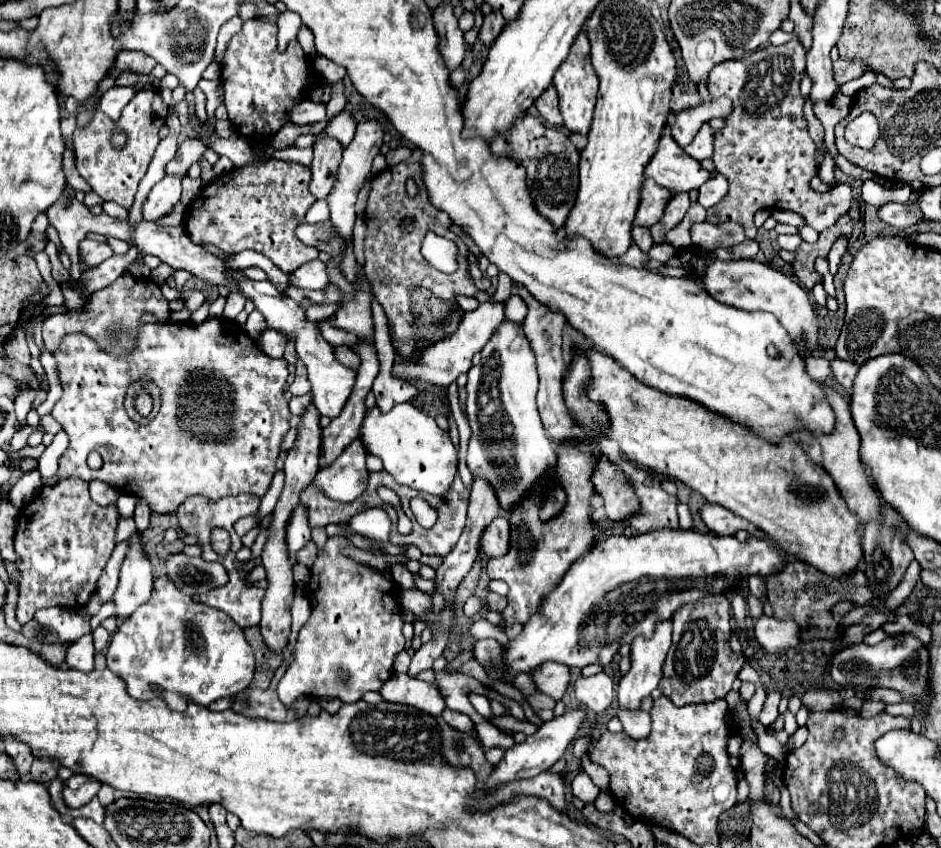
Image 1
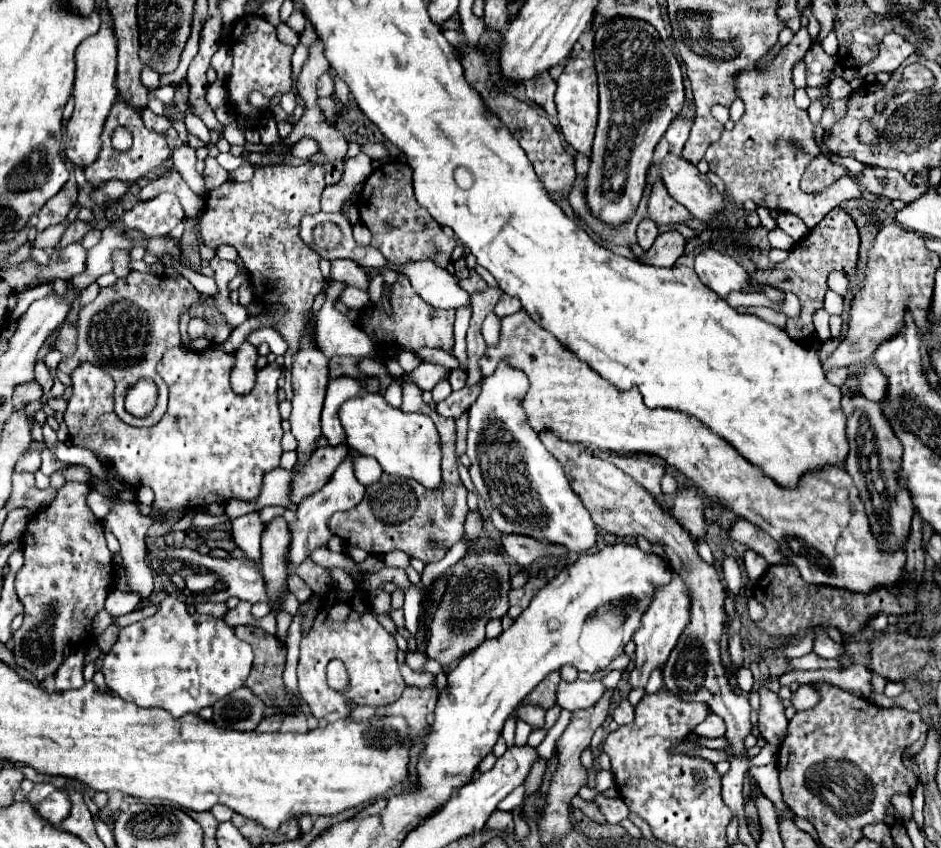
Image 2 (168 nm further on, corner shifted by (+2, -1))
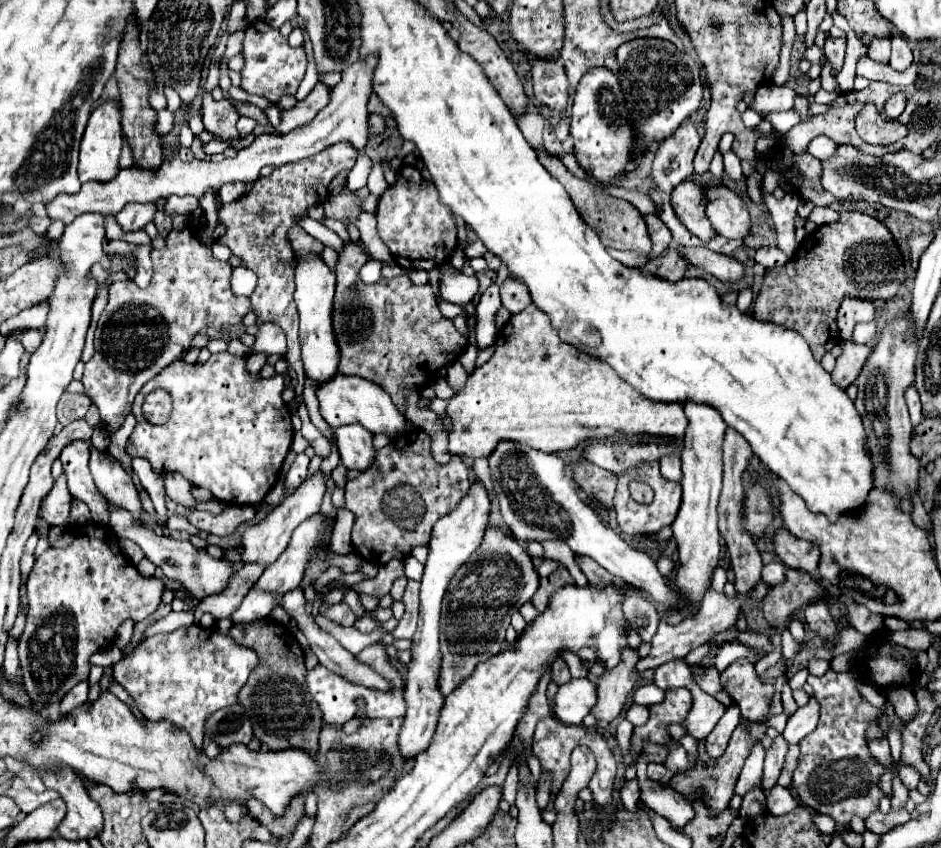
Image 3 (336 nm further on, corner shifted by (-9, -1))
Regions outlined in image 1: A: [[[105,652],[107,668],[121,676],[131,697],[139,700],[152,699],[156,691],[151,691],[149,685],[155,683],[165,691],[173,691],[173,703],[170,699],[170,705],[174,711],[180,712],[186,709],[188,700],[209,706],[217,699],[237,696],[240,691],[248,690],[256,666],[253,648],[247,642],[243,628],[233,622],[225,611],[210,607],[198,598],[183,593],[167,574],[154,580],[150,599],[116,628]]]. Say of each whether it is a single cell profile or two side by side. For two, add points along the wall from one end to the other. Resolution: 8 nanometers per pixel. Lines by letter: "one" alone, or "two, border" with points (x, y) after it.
A: one

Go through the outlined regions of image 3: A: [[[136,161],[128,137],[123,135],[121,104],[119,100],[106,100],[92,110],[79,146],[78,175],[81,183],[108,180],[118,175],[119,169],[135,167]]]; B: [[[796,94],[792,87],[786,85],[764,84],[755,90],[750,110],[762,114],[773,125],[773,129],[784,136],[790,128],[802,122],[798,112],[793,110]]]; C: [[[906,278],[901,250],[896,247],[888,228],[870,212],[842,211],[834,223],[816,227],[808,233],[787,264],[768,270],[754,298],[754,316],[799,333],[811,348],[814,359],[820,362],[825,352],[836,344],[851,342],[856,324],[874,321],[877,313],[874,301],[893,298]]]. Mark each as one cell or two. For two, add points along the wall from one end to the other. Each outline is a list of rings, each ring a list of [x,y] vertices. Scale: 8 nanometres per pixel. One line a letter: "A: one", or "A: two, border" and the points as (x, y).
A: two, border (123, 135), (117, 162), (119, 168)
B: two, border (792, 109), (768, 111), (763, 115)
C: two, border (873, 301), (849, 294), (841, 300), (836, 314), (836, 325), (842, 341)

